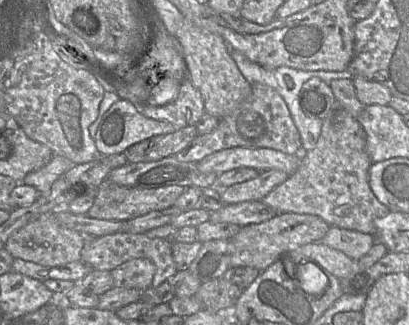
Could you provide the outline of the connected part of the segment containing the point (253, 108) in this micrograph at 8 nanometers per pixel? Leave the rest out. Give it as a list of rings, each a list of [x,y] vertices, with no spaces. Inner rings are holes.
[[[254,83],[250,97],[230,114],[219,119],[217,128],[211,133],[198,135],[191,144],[178,152],[179,161],[198,163],[205,157],[233,147],[249,149],[268,148],[285,154],[302,154],[302,142],[289,109],[283,98],[271,87]]]

